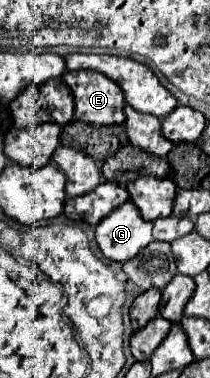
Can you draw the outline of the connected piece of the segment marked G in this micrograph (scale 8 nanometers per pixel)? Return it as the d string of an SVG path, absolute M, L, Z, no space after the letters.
M127 201L97 225L99 249L111 261L129 261L153 241L151 227L153 225L139 215L137 207Z

